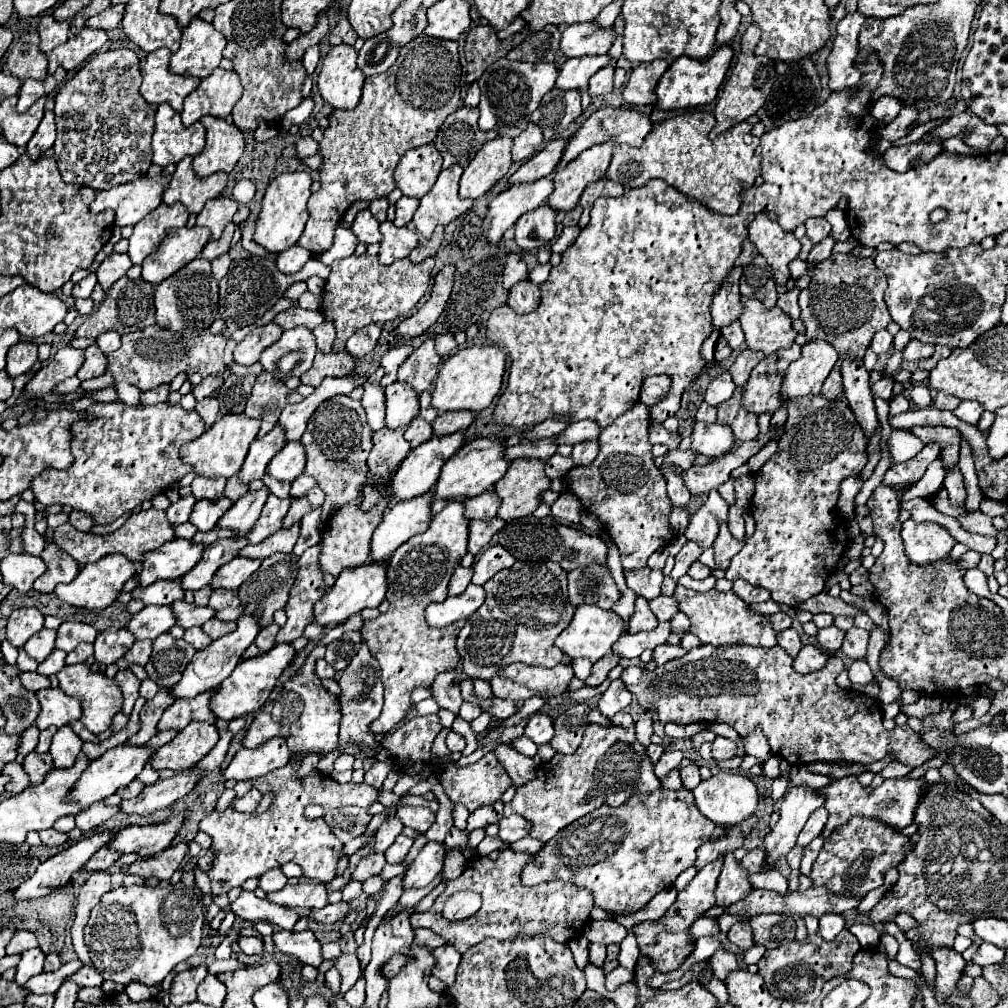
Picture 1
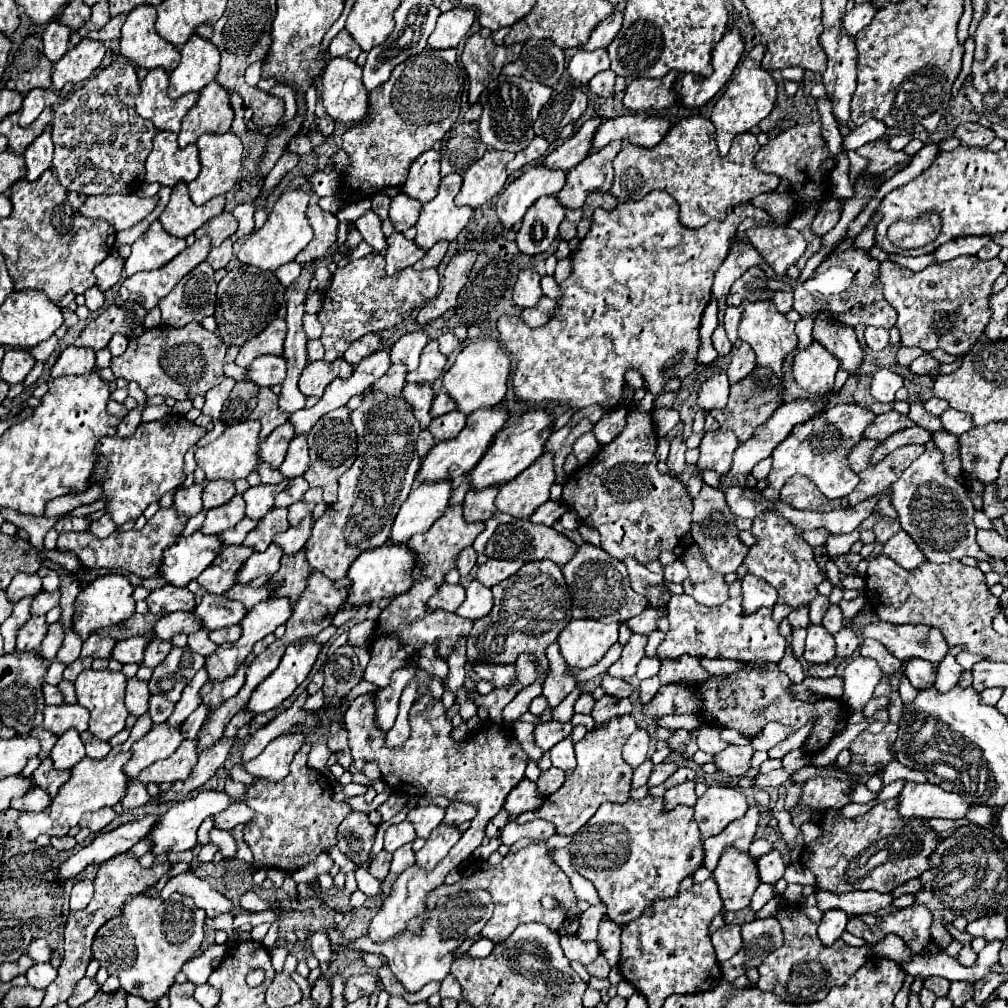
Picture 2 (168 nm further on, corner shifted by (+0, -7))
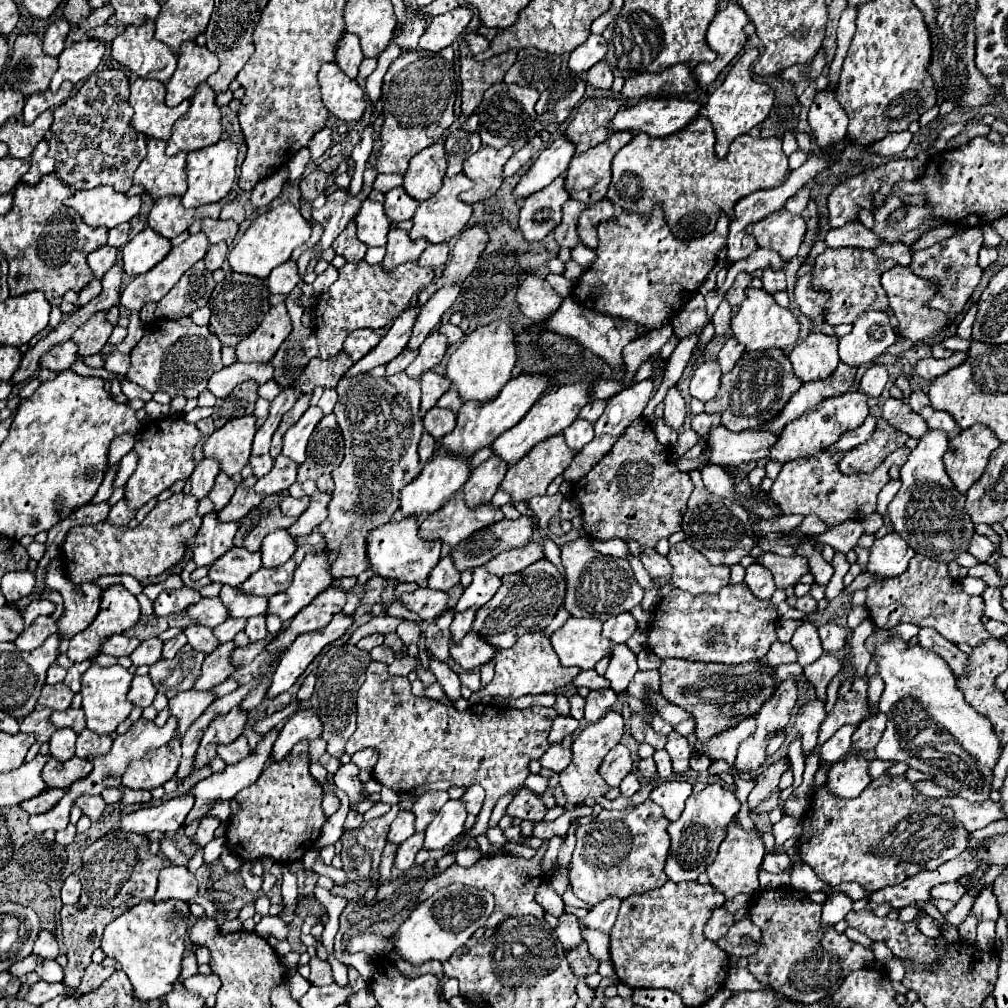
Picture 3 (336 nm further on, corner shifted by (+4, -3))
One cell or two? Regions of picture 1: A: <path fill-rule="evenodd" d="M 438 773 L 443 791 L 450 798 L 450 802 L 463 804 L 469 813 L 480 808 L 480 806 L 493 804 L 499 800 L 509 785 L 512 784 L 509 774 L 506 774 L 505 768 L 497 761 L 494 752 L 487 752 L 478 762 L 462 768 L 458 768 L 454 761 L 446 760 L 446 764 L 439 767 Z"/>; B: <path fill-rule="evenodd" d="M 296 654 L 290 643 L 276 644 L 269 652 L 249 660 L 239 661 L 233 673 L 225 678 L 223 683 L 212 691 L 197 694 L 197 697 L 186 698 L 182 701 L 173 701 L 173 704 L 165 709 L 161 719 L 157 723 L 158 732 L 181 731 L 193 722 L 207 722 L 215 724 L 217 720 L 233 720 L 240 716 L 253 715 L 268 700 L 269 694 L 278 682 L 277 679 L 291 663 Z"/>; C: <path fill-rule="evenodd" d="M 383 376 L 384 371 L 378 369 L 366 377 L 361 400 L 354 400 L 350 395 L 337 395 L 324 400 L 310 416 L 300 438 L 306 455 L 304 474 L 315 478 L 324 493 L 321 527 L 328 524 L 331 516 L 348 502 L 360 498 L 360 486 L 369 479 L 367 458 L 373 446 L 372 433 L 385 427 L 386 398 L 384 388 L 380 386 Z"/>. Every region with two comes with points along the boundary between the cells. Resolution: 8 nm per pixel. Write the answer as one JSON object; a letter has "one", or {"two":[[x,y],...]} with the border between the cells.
{"A":"one","B":{"two":[[212,691],[209,694],[208,706],[217,719]]},"C":{"two":[[360,400],[367,423],[372,432]]}}

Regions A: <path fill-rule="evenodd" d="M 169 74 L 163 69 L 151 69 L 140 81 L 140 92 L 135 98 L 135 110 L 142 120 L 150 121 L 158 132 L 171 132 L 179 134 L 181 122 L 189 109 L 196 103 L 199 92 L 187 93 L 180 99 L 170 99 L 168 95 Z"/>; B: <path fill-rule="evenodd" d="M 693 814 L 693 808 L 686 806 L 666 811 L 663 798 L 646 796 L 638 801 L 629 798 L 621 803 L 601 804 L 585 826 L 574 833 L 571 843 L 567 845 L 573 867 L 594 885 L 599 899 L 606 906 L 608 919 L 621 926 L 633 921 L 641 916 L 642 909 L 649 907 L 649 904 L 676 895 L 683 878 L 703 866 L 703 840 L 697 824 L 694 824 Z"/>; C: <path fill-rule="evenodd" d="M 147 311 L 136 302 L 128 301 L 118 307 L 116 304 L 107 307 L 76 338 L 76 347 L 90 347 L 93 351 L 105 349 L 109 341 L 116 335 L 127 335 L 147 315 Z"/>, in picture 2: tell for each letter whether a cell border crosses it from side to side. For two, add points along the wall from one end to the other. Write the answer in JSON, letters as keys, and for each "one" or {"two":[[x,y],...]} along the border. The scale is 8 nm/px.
{"A":"one","B":"one","C":"one"}

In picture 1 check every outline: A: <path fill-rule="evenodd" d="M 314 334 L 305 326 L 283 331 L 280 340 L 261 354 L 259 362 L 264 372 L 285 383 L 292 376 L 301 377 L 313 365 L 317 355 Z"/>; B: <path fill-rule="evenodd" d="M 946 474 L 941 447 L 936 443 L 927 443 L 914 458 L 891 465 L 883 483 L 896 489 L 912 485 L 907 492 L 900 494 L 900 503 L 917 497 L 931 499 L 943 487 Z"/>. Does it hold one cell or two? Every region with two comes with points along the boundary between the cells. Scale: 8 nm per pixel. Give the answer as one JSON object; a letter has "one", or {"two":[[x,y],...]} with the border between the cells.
{"A":"one","B":{"two":[[940,452],[925,468],[919,479],[911,484]]}}

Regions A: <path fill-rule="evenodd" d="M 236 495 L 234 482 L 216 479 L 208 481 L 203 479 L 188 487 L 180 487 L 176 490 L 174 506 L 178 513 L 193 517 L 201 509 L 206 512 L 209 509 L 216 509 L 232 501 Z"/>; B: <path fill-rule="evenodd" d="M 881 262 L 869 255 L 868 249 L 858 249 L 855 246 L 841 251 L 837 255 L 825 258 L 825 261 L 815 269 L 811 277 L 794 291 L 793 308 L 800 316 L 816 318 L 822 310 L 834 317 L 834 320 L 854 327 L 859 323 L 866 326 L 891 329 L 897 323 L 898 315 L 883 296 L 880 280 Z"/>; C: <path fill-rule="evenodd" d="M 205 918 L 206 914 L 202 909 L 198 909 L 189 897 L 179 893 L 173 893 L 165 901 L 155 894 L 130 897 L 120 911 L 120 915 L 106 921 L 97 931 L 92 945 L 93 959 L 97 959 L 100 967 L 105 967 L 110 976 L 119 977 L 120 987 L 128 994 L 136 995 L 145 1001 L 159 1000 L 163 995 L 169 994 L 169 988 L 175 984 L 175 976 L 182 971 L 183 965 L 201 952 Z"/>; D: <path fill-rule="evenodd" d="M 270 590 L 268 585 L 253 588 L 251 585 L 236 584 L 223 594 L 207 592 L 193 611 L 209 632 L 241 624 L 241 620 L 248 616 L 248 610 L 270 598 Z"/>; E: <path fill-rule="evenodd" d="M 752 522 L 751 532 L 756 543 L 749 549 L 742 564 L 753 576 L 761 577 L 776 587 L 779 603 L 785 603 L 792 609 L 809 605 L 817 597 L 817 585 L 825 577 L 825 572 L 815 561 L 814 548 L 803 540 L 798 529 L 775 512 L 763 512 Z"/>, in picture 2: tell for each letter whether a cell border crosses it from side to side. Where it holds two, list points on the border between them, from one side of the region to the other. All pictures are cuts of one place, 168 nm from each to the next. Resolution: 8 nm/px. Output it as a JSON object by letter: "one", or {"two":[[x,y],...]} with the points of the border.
{"A":{"two":[[208,481],[201,493],[203,508]]},"B":"one","C":"one","D":{"two":[[221,594],[238,600],[248,609]]},"E":"one"}

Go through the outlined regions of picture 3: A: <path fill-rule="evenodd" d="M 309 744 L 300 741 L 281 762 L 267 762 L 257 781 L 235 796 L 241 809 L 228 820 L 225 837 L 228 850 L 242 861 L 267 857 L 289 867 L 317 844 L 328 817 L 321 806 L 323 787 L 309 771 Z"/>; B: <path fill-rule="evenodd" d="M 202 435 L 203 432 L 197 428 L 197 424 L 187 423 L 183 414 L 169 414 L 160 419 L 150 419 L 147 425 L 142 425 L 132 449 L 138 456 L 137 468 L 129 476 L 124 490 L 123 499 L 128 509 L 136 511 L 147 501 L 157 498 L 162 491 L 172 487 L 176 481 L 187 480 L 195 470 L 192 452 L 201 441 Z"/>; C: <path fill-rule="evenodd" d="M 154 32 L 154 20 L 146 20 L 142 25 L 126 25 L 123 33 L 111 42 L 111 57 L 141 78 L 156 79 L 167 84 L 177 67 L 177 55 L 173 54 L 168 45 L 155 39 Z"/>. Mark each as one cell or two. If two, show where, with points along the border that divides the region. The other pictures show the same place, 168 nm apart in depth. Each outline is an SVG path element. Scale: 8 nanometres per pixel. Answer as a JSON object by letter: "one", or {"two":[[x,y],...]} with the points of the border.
{"A":"one","B":"one","C":"one"}

